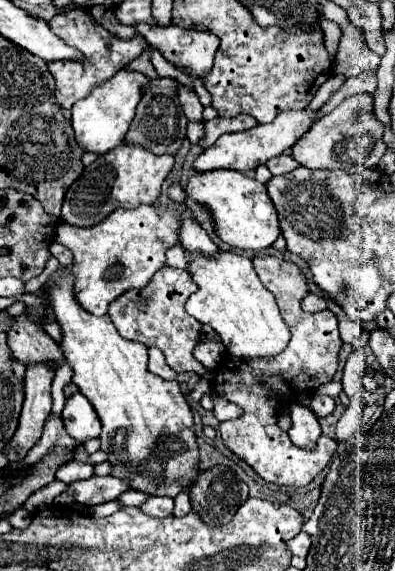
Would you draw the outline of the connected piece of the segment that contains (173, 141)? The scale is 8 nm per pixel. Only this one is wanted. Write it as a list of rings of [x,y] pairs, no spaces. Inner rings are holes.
[[[172,77],[148,79],[148,83],[144,85],[144,91],[142,91],[142,99],[138,103],[138,109],[136,109],[136,117],[126,133],[126,141],[140,143],[140,145],[152,149],[154,153],[176,155],[176,151],[182,145],[180,141],[184,141],[184,137],[186,137],[186,123],[188,123],[188,119],[184,117],[180,103],[178,103],[176,79],[172,79]]]

